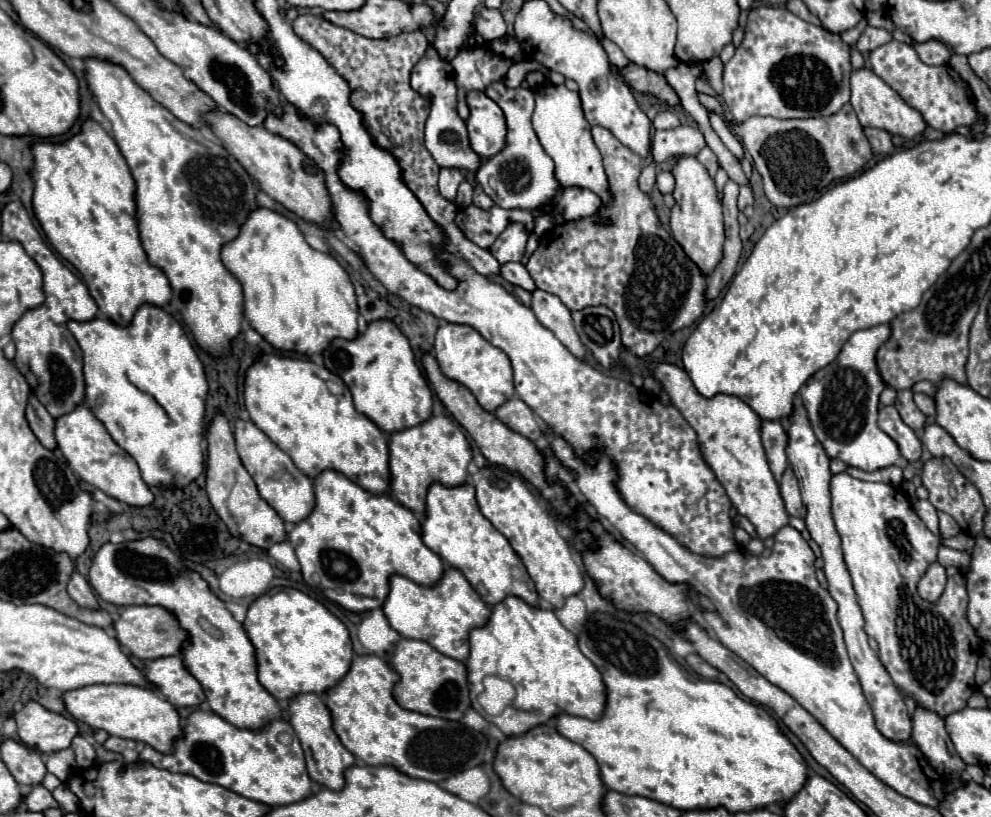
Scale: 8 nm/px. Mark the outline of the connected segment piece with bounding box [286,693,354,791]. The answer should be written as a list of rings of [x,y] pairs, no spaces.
[[[300,693],[300,695],[290,699],[286,713],[288,713],[288,721],[294,727],[298,739],[300,739],[300,745],[304,749],[308,775],[316,783],[320,783],[328,789],[334,789],[334,791],[342,789],[344,787],[344,775],[342,773],[344,773],[344,769],[354,765],[354,755],[340,743],[338,735],[332,731],[330,711],[324,705],[322,697],[316,695],[316,693]]]

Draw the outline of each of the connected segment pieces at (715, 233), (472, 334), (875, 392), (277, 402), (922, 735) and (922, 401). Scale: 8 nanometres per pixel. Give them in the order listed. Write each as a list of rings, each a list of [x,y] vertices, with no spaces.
[[[680,155],[676,157],[676,167],[672,169],[676,177],[676,189],[674,199],[676,205],[672,207],[672,237],[678,241],[678,245],[684,249],[684,253],[698,265],[702,275],[710,277],[718,263],[724,257],[724,219],[720,217],[720,201],[716,197],[714,179],[708,175],[704,165],[696,157]]]
[[[446,323],[446,325],[438,327],[432,353],[434,353],[434,357],[440,365],[440,371],[448,379],[468,387],[474,393],[474,397],[478,399],[478,403],[482,405],[482,409],[494,413],[502,403],[506,403],[508,399],[514,397],[512,367],[510,367],[508,355],[504,351],[496,349],[494,345],[490,345],[472,327],[452,325],[452,323]]]
[[[876,325],[856,331],[844,343],[836,361],[812,375],[798,393],[802,405],[806,407],[812,431],[826,453],[864,471],[876,471],[890,465],[904,469],[908,465],[896,441],[892,441],[892,437],[888,437],[876,423],[880,405],[878,397],[886,387],[876,367],[876,351],[884,341],[888,341],[888,337],[890,325]]]
[[[262,353],[248,369],[244,377],[244,407],[258,429],[262,429],[284,453],[290,455],[294,465],[308,477],[320,475],[324,469],[336,469],[344,473],[350,481],[356,481],[362,489],[370,493],[388,491],[388,437],[386,433],[370,421],[366,415],[358,413],[352,403],[352,395],[338,375],[326,367],[314,365],[308,359],[280,357]]]
[[[916,709],[912,717],[912,739],[936,771],[954,771],[962,775],[966,769],[944,727],[944,719],[932,711]]]
[[[914,393],[914,403],[928,417],[928,423],[932,423],[934,417],[936,417],[936,403],[934,403],[934,399],[924,395],[924,393]]]

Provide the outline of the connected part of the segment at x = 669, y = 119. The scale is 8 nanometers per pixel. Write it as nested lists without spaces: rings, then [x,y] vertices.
[[[662,111],[662,113],[658,113],[654,117],[652,125],[656,129],[676,129],[676,127],[680,127],[680,119],[674,113],[670,113],[670,111]]]

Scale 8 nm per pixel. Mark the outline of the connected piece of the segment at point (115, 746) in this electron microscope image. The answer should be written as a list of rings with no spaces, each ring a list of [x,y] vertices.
[[[110,737],[106,743],[104,743],[104,747],[106,749],[110,749],[110,751],[116,751],[116,753],[122,753],[124,749],[136,749],[136,741],[132,741],[132,739],[122,739],[122,737]]]

